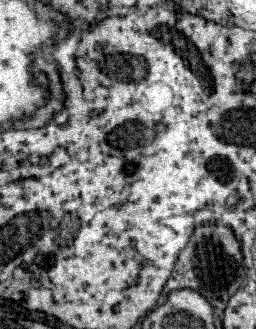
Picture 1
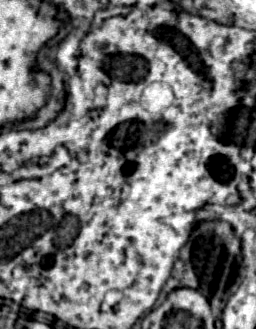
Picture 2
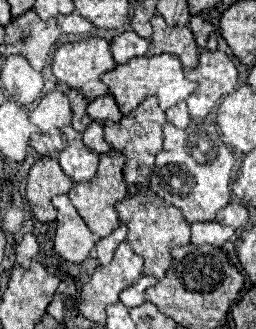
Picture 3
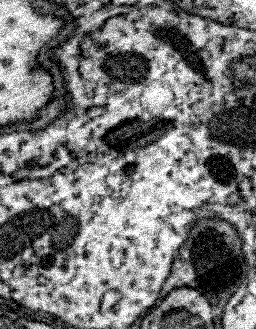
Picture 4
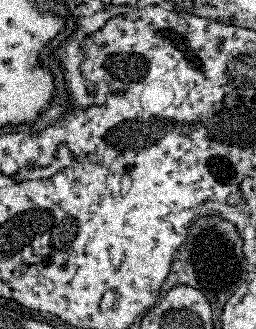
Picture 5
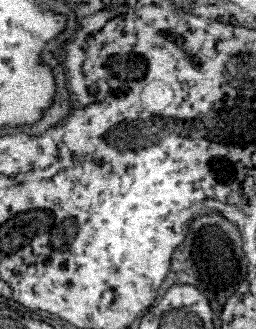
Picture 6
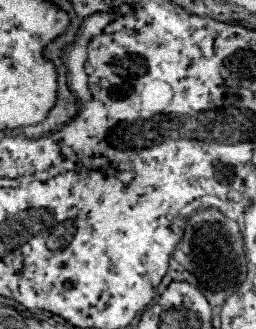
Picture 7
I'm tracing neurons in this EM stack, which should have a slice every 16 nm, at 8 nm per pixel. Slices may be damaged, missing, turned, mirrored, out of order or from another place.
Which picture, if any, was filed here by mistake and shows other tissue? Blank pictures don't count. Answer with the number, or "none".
3

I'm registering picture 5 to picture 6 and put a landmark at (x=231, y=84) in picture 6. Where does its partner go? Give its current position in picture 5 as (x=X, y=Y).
(x=231, y=84)

